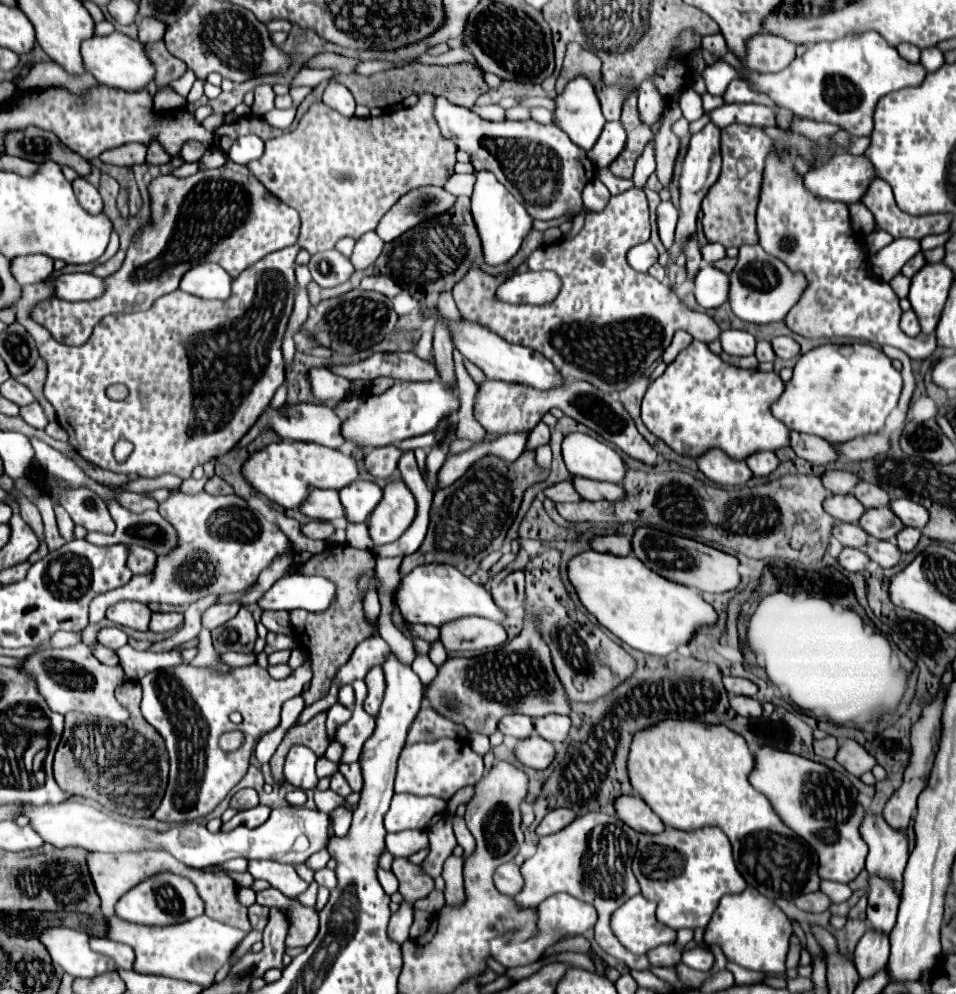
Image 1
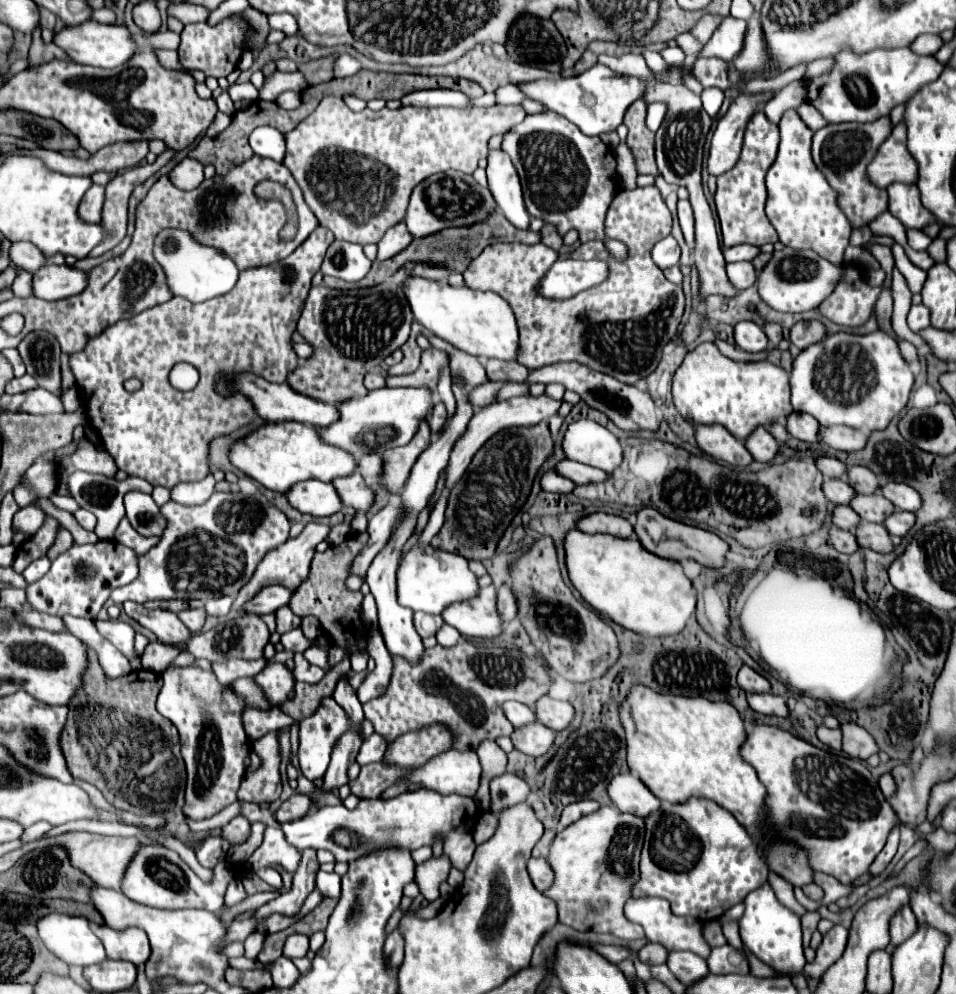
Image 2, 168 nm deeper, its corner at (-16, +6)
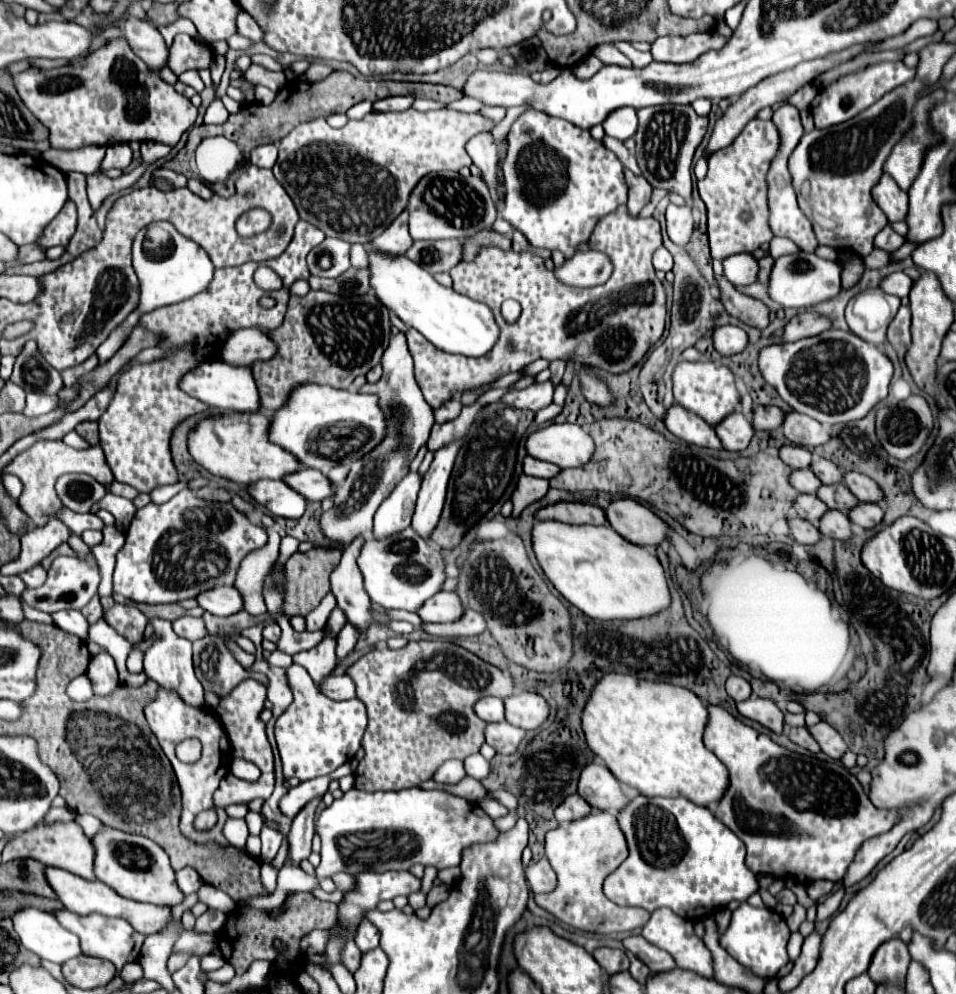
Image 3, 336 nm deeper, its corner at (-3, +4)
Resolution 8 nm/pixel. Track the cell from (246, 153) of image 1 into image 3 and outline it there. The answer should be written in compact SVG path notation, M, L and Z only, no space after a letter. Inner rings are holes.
M265 144L265 146L259 146L251 152L251 162L259 168L273 168L277 160L277 146L275 144Z

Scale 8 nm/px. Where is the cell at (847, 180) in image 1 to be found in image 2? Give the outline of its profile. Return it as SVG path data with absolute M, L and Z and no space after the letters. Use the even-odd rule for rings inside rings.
M900 122L886 142L878 148L874 160L866 168L866 178L876 188L892 182L916 182L916 162L904 148L904 124Z

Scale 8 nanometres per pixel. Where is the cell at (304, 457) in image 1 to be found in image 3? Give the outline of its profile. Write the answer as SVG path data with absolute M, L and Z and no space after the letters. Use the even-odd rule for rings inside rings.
M225 412L201 418L187 436L187 450L191 458L213 476L243 486L261 478L281 480L287 472L299 470L299 462L295 462L287 450L283 452L281 446L273 446L267 440L267 426L269 418L263 412Z

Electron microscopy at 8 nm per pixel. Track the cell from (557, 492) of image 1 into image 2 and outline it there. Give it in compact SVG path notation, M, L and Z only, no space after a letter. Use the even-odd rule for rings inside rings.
M546 472L542 476L540 484L542 484L542 490L546 490L546 492L560 492L560 494L568 494L568 492L572 492L576 488L576 484L572 480L564 478L564 476L556 474L556 472Z

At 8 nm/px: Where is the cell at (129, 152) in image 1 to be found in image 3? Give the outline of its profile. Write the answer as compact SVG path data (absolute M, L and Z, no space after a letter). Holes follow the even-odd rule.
M115 144L115 146L107 146L107 154L101 162L101 168L103 170L109 170L109 168L121 168L125 170L133 160L133 154L131 154L131 148L127 144Z

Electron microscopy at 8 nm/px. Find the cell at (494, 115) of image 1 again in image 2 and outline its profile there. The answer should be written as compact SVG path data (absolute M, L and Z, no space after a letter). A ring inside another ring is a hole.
M416 90L404 96L402 106L456 106L468 108L470 100L458 90Z

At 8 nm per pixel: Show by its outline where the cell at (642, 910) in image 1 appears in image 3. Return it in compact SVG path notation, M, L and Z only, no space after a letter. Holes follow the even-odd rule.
M659 908L651 914L649 922L643 926L643 934L641 934L649 944L667 950L679 968L683 970L693 970L705 978L713 978L713 958L711 952L707 950L707 946L703 944L703 940L695 934L693 924L681 916L677 916L675 912L671 912L669 908Z

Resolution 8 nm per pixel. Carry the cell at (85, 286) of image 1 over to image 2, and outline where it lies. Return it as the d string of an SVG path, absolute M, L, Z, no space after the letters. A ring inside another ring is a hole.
M44 266L34 274L34 296L42 300L60 300L84 292L88 286L88 272L72 266Z

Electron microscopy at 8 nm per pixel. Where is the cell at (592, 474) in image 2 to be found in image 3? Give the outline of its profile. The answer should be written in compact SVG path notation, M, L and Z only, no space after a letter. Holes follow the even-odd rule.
M525 456L523 458L523 472L529 474L529 476L537 476L537 478L553 478L555 474L559 474L561 468L553 466L551 462L543 462L543 460L537 460L533 456Z

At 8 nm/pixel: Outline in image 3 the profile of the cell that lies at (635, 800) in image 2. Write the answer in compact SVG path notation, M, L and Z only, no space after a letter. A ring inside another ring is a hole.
M587 762L581 770L577 792L593 806L601 810L619 812L629 798L623 794L617 778L601 764Z

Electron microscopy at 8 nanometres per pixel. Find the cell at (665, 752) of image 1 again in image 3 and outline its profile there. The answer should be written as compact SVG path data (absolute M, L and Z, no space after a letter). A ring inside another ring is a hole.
M615 672L605 674L593 686L591 698L581 714L581 728L585 732L587 746L605 762L619 782L639 790L643 796L685 796L699 806L713 806L723 796L729 774L723 762L703 744L705 722L707 708L691 690Z

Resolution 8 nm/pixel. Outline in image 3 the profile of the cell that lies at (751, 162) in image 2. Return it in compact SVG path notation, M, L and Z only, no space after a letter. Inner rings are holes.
M753 118L729 146L709 156L709 172L699 182L699 194L709 214L709 244L715 260L725 260L739 252L753 252L761 244L771 242L767 172L777 156L779 142L779 130L773 120Z

